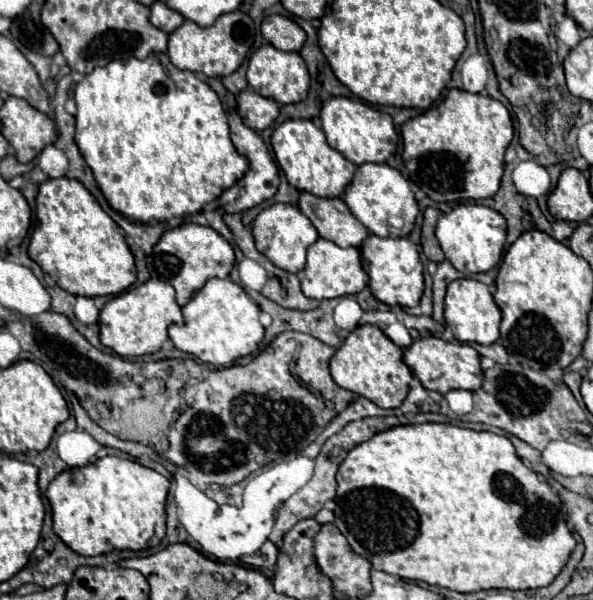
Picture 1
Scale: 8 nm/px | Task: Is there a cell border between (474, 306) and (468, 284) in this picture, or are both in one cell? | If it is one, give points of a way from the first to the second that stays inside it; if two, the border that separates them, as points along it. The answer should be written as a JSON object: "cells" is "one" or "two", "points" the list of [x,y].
{"cells":"one","points":[[472,293]]}

